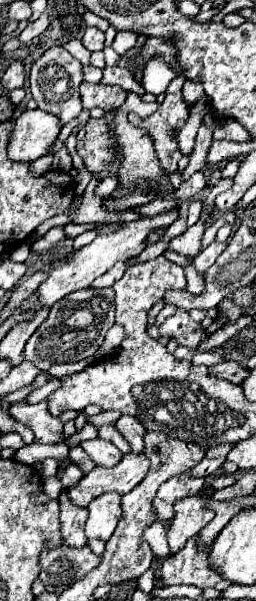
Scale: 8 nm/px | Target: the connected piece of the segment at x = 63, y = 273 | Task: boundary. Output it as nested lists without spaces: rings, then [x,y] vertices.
[[[171,210],[171,212],[163,212],[159,216],[145,216],[145,218],[139,218],[135,222],[129,222],[129,224],[123,224],[119,230],[111,232],[111,234],[103,234],[103,236],[97,236],[91,244],[83,246],[81,250],[77,250],[67,264],[63,266],[57,266],[51,270],[49,278],[37,288],[37,294],[39,294],[39,306],[53,306],[59,298],[65,298],[67,294],[71,292],[77,292],[77,290],[83,290],[83,288],[89,288],[91,282],[95,278],[99,278],[101,274],[105,274],[107,270],[111,270],[111,266],[115,262],[125,262],[127,258],[135,258],[139,256],[145,246],[147,246],[147,238],[151,232],[157,232],[161,228],[169,228],[175,220],[179,218],[179,210]]]

